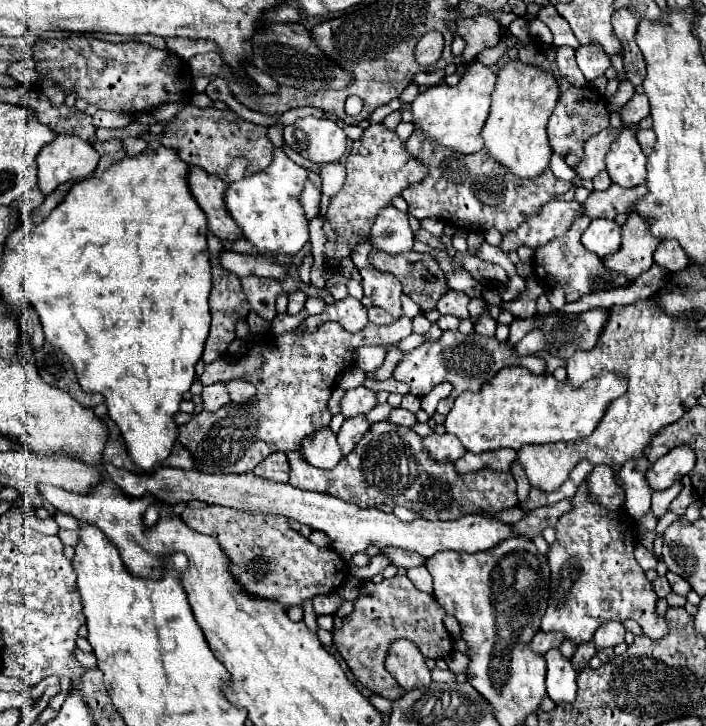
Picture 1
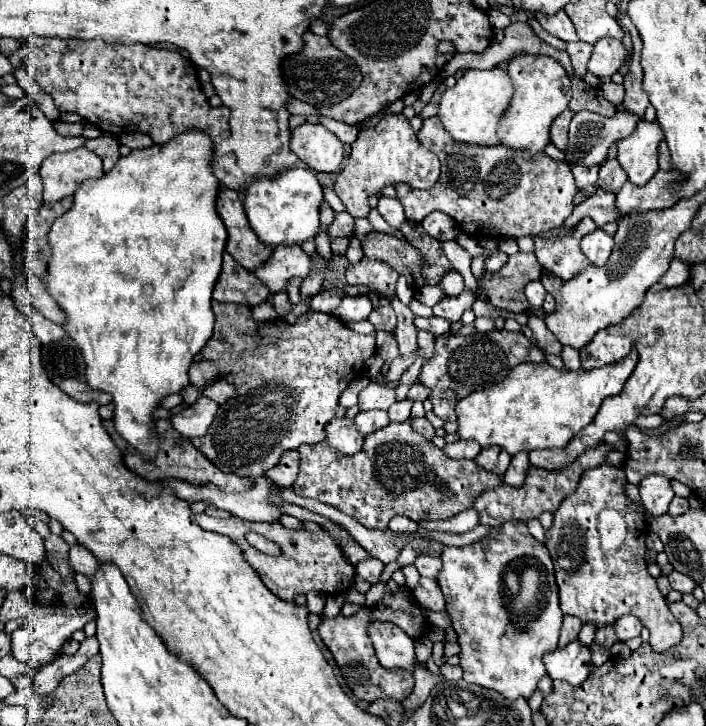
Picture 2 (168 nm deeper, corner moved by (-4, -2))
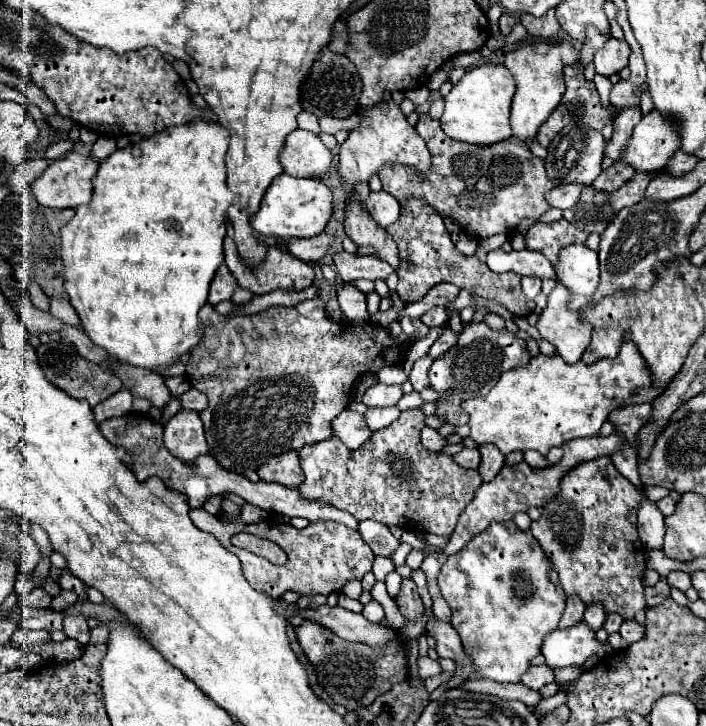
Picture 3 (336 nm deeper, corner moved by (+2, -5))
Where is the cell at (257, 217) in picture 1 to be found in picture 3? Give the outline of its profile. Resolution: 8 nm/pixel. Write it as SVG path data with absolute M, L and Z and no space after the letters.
M281 173L273 179L269 191L265 193L261 207L251 215L253 229L263 237L291 239L291 237L315 237L323 233L327 221L331 219L331 191L319 179L301 179Z

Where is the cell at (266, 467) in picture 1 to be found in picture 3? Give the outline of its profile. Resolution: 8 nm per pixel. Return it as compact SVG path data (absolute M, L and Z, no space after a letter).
M287 451L279 457L269 459L265 465L259 467L257 475L263 481L271 481L271 483L279 483L291 489L297 489L299 483L303 483L303 471L299 467L299 457L297 451Z

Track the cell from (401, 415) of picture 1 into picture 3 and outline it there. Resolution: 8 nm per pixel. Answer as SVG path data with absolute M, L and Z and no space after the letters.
M423 427L423 429L421 429L421 443L423 443L425 449L435 451L435 453L441 451L443 445L445 445L443 437L441 437L435 429L431 429L431 427Z

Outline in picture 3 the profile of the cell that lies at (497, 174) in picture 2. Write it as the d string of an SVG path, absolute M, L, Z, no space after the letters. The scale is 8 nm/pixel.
M427 113L419 115L415 129L431 151L433 165L429 175L419 179L411 169L401 165L385 165L379 171L383 189L389 191L399 203L411 197L423 199L437 213L441 213L441 217L455 219L463 231L475 239L485 239L495 233L513 233L523 219L539 221L539 217L549 211L545 193L553 189L553 183L549 183L543 159L533 157L527 143L513 137L495 145L453 141L441 131L439 121L431 119Z

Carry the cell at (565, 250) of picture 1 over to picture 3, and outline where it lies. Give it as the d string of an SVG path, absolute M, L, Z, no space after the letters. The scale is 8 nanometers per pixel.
M567 219L555 223L535 223L525 233L527 249L543 253L553 265L559 263L559 251L563 247L575 243L575 239L587 239L587 237L589 237L587 231L573 227L573 223L569 223Z

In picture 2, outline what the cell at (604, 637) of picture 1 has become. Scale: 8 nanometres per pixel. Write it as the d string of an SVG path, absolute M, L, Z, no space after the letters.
M629 614L629 616L623 616L623 618L619 618L619 620L615 622L615 630L617 630L617 638L619 638L621 642L625 642L625 640L629 640L629 638L639 636L641 630L643 630L643 624L641 624L639 618L635 618L635 616Z

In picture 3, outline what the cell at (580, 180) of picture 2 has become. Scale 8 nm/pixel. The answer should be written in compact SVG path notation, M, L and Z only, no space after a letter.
M567 183L565 187L553 187L553 189L545 195L545 199L549 201L551 207L569 209L569 207L573 207L573 203L577 203L577 199L579 199L579 195L581 195L583 189L585 189L585 187L581 187L579 183Z

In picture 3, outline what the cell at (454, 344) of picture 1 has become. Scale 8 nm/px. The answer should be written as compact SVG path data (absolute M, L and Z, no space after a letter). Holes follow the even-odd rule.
M483 321L465 325L461 331L461 337L459 337L459 345L451 347L445 353L445 357L437 357L429 369L429 383L437 393L441 393L441 399L435 403L435 407L437 407L435 417L445 423L451 423L451 425L465 425L467 415L465 413L461 415L461 407L459 407L461 401L489 393L489 389L497 383L503 369L509 371L509 369L527 365L529 359L531 359L531 355L529 355L525 341L519 339L515 333L509 333L507 329L493 331ZM521 351L523 351L523 355L521 355ZM455 383L457 383L457 387L455 387ZM447 391L451 391L453 395L445 397Z

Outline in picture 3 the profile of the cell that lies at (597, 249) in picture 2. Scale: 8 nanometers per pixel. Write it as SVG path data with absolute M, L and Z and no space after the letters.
M569 245L561 251L561 261L555 271L557 279L573 293L569 307L579 309L595 293L599 283L597 251L587 245Z

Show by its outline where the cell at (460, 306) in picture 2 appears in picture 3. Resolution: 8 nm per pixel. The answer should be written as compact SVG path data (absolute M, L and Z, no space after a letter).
M435 307L435 309L437 309L437 313L427 311L427 313L421 317L421 321L423 321L425 325L429 325L429 327L443 327L443 325L447 323L447 319L449 319L447 309L445 309L445 307Z

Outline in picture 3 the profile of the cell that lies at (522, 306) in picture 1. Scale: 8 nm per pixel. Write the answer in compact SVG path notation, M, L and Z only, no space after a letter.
M523 277L521 285L529 299L535 299L541 293L541 279L537 279L537 277Z

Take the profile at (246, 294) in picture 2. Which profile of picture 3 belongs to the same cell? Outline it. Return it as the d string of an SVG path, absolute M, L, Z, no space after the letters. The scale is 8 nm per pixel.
M225 263L217 269L213 281L211 281L211 289L209 289L209 303L217 305L225 299L231 299L233 293L237 289L237 281L231 275L231 271L225 267Z

